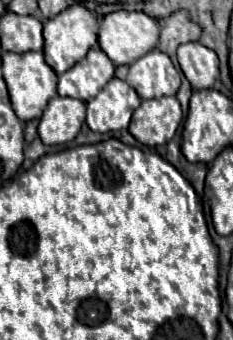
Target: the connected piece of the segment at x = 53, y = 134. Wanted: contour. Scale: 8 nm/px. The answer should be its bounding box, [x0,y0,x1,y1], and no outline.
[39,97,85,145]

